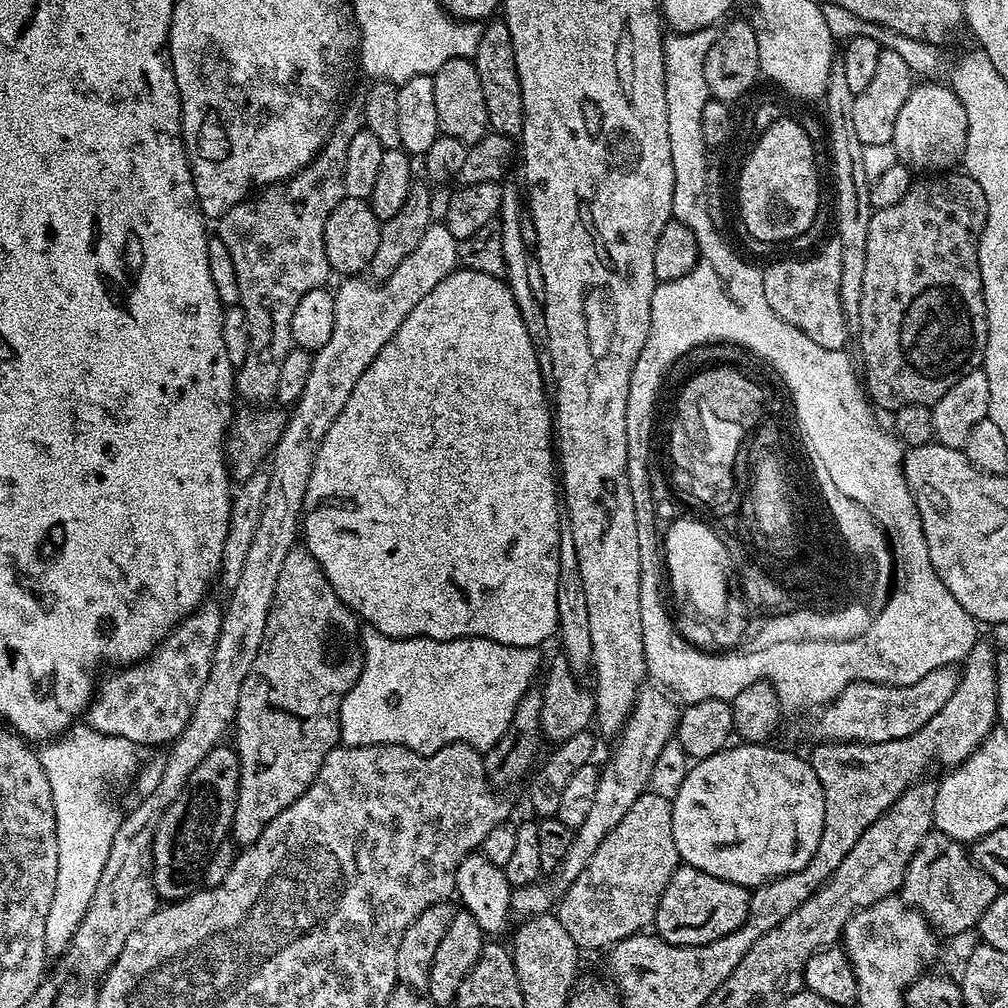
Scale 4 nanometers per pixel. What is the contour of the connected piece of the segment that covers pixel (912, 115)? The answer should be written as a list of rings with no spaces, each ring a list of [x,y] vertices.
[[[917,83],[898,113],[898,122],[894,122],[894,138],[891,143],[896,147],[897,161],[907,164],[913,170],[952,170],[964,158],[968,133],[966,110],[951,87],[941,84]]]

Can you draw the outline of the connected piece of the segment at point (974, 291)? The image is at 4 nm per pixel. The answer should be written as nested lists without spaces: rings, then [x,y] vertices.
[[[960,170],[929,176],[932,176],[929,180],[917,179],[906,194],[906,198],[902,198],[902,202],[894,202],[894,206],[875,209],[869,222],[869,234],[866,237],[866,275],[862,285],[858,335],[860,335],[860,356],[864,359],[862,384],[871,403],[877,409],[895,410],[911,404],[933,406],[968,371],[979,369],[984,363],[984,351],[988,341],[988,315],[986,314],[978,250],[980,249],[980,235],[986,226],[986,218],[988,217],[986,194],[982,194],[982,186],[978,186],[978,182],[974,182],[974,178],[970,178]]]

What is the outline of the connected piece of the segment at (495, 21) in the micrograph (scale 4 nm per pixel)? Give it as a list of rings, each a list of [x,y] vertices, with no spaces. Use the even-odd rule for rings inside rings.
[[[492,18],[484,24],[482,38],[478,38],[474,63],[478,78],[482,81],[482,98],[486,98],[489,129],[503,136],[519,138],[524,125],[522,86],[518,78],[518,66],[514,62],[514,42],[504,19]]]

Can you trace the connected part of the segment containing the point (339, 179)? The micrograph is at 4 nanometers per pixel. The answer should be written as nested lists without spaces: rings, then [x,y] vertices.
[[[345,111],[340,119],[336,121],[336,126],[332,130],[331,136],[328,137],[327,144],[323,144],[319,154],[314,157],[311,162],[300,172],[295,172],[286,183],[271,185],[259,193],[255,198],[243,200],[238,206],[234,206],[226,215],[219,217],[217,228],[214,228],[215,235],[222,242],[226,242],[226,250],[230,250],[230,258],[234,258],[234,274],[238,274],[238,294],[240,295],[239,308],[246,314],[246,326],[250,334],[250,346],[246,346],[246,358],[235,369],[234,372],[234,392],[237,397],[240,396],[245,400],[248,406],[268,406],[276,399],[276,391],[278,390],[278,378],[282,367],[282,362],[286,358],[286,354],[290,354],[290,350],[294,347],[292,335],[290,334],[290,318],[294,318],[294,309],[298,307],[298,302],[302,302],[302,297],[310,294],[310,290],[325,287],[329,282],[330,269],[328,267],[328,259],[326,258],[326,246],[324,245],[324,227],[326,226],[326,218],[330,218],[330,214],[334,210],[334,206],[338,206],[338,202],[342,202],[345,198],[344,187],[346,186],[346,146],[350,146],[350,138],[354,138],[354,134],[358,134],[358,130],[362,127],[362,116],[359,111]]]

